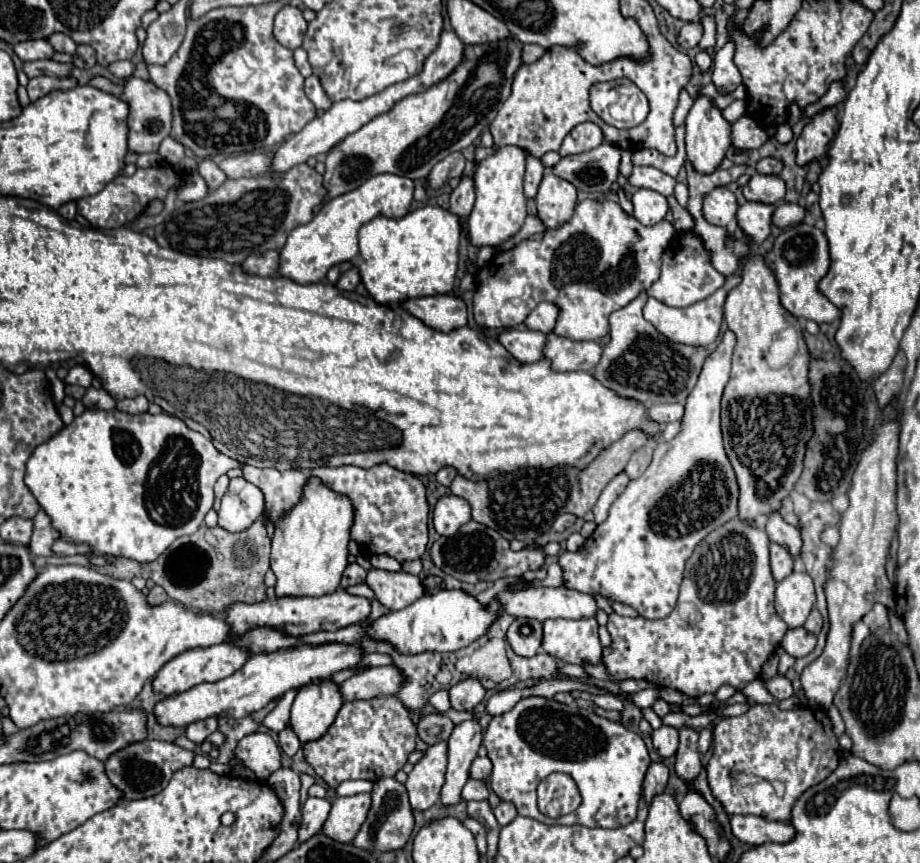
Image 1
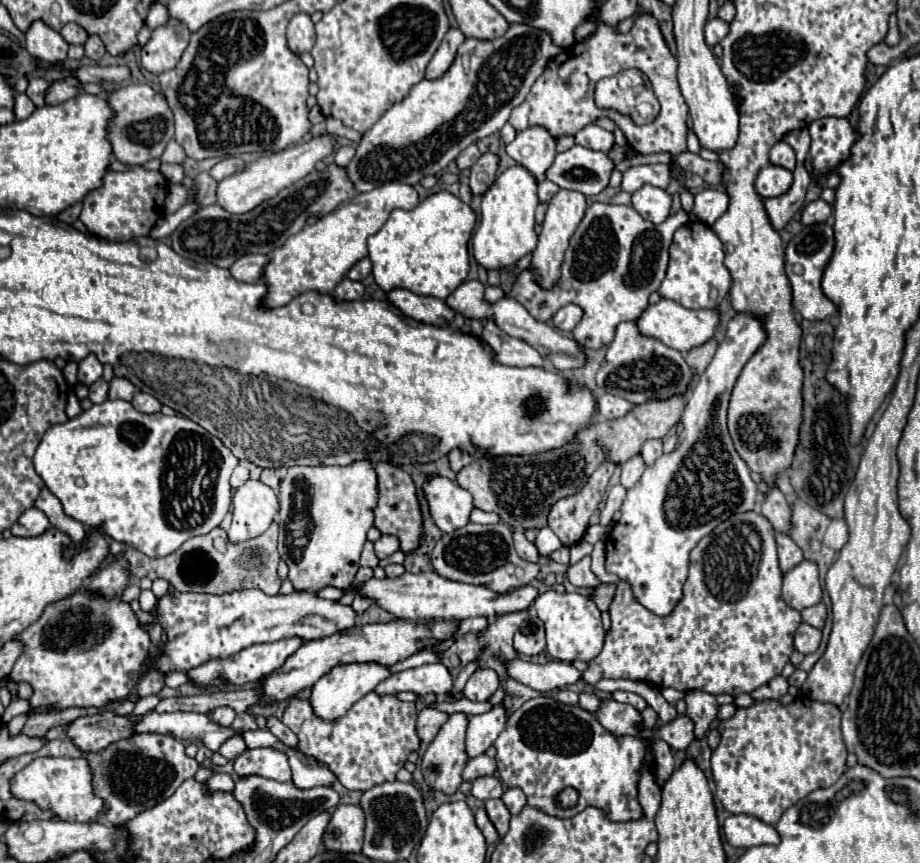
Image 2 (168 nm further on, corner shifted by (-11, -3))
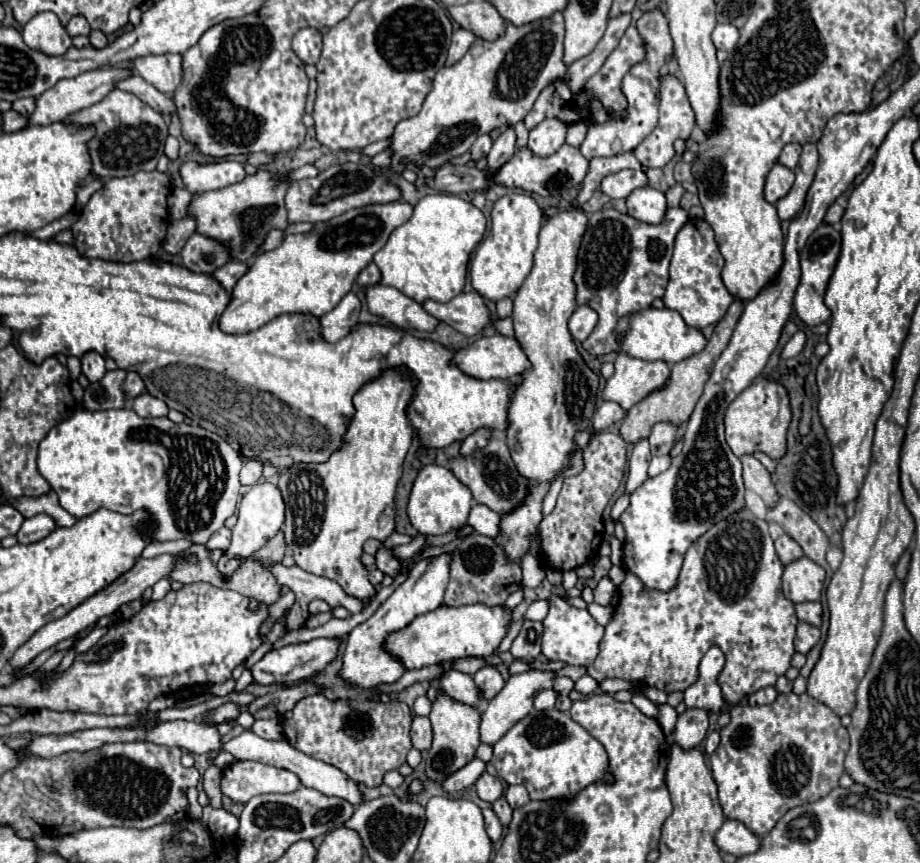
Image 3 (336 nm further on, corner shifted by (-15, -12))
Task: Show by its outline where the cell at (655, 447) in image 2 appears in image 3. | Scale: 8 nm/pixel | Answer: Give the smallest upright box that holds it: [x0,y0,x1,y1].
[648,423,678,455]

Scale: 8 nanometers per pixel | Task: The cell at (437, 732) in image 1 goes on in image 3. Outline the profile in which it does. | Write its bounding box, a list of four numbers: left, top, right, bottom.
[410,717,432,751]

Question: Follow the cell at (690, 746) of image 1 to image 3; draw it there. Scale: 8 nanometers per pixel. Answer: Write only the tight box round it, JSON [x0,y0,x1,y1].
[684,647,724,711]

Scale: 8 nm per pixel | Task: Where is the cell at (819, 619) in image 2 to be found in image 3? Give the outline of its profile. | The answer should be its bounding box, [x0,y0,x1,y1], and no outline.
[796,601,822,627]

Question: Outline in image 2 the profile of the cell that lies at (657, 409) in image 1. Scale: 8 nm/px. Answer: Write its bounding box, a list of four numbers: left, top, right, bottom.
[598,394,634,420]

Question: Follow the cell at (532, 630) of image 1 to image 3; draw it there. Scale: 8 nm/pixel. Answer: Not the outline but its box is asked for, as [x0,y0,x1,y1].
[510,621,542,661]

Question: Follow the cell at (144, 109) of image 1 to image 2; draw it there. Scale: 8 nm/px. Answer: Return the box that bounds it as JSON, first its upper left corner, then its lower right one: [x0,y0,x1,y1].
[108,84,174,166]

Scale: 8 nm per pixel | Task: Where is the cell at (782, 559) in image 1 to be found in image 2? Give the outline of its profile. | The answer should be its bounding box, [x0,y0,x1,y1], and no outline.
[776,534,804,574]

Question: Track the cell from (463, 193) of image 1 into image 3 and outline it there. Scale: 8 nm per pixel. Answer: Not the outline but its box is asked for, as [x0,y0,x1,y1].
[488,125,516,173]

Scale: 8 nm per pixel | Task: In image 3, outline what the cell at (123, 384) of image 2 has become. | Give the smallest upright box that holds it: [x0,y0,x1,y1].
[124,371,144,399]

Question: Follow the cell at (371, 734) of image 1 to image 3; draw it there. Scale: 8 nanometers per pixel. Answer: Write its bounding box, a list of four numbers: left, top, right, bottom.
[280,695,410,787]

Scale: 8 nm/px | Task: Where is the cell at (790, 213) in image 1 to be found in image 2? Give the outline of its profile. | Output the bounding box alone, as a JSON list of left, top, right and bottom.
[800,198,832,226]

